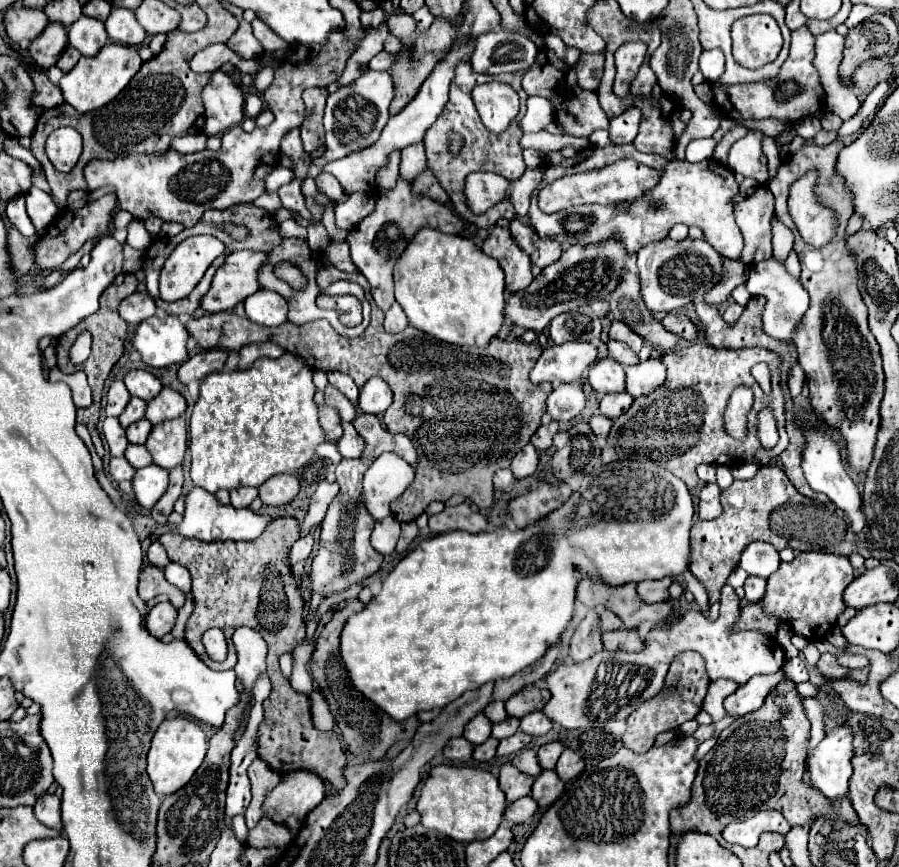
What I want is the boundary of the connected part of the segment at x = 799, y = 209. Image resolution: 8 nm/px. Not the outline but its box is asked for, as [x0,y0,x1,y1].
[788,170,838,248]

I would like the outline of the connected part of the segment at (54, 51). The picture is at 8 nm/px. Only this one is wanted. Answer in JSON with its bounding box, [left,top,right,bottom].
[28,22,68,70]

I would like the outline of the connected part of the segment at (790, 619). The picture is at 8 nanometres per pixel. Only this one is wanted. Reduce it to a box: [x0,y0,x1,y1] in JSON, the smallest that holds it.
[762,552,854,640]

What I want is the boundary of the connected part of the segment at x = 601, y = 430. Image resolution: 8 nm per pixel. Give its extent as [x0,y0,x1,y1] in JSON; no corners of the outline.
[590,414,612,438]

